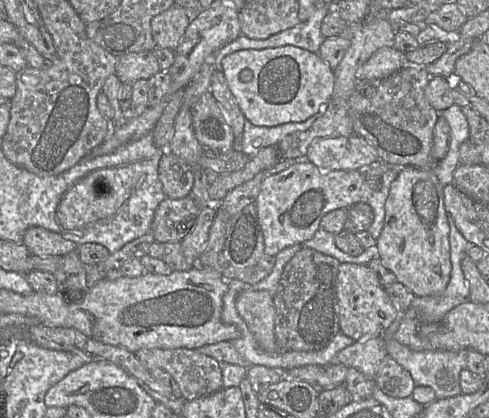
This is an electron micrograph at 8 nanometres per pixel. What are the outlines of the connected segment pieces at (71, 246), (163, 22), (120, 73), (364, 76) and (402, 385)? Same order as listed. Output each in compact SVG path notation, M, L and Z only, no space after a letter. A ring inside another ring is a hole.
M33 226L26 230L23 244L32 255L40 257L65 256L78 249L78 245L75 242L40 226Z
M173 5L151 20L151 32L156 47L175 50L192 17L187 11Z
M152 50L132 52L120 56L115 74L122 83L134 83L139 79L148 80L160 70L157 57Z
M395 47L378 49L356 73L357 81L384 79L406 65L403 52Z
M390 355L381 361L375 381L384 394L396 398L411 396L415 387L410 373Z

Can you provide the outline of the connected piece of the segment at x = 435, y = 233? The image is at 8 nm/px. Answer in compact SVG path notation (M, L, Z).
M405 166L391 183L384 225L376 240L377 257L416 297L441 294L450 280L451 261L443 187L432 169Z

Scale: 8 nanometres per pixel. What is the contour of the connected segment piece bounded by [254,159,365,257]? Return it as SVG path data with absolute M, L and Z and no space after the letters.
M307 159L297 160L285 170L265 177L254 202L263 233L265 254L274 257L282 249L312 238L325 214L340 208L349 209L360 202L364 181L359 170L321 170Z

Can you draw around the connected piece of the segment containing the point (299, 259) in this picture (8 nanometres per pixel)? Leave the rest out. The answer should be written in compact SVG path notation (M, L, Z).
M310 248L296 252L284 266L276 293L275 337L280 351L319 351L340 332L337 273L340 262Z

